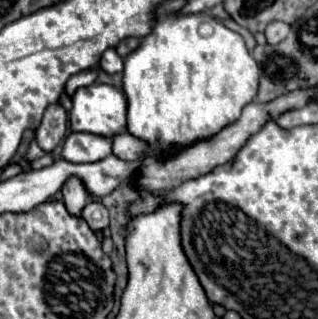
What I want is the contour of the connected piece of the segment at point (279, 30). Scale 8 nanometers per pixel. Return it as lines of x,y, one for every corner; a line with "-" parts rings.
273,21
267,29
265,29
265,37
267,37
267,43
279,43
283,41
287,35
289,35
289,29
291,25
289,23
283,23
283,21

